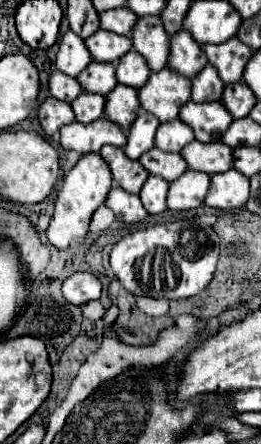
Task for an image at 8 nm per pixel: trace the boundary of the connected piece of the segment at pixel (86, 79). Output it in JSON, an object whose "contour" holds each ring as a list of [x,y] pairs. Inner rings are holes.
{"contour":[[[92,61],[90,67],[86,67],[76,79],[80,81],[84,91],[100,93],[100,95],[108,95],[118,85],[116,69],[114,69],[112,63]]]}

